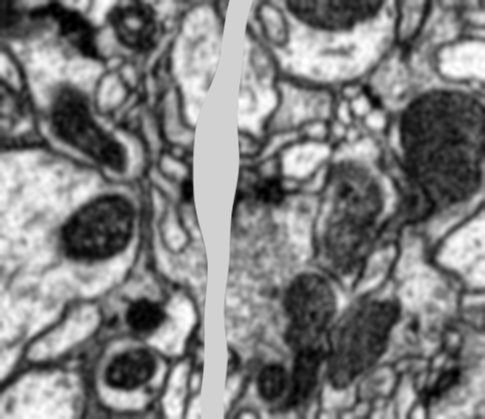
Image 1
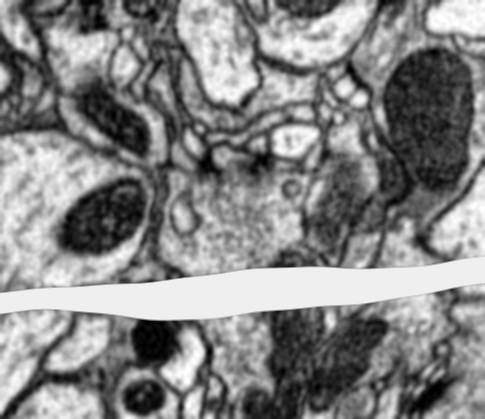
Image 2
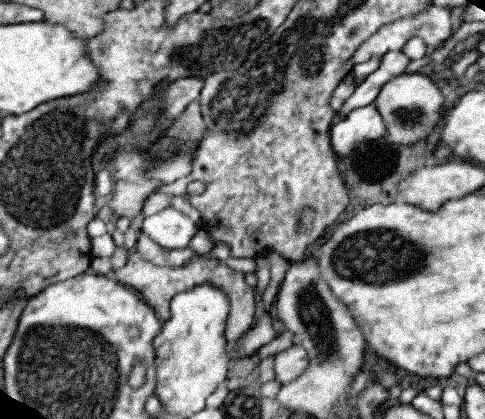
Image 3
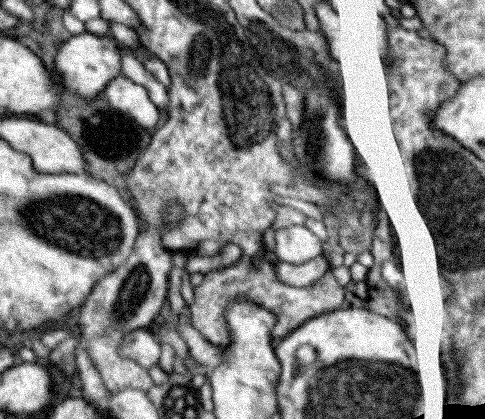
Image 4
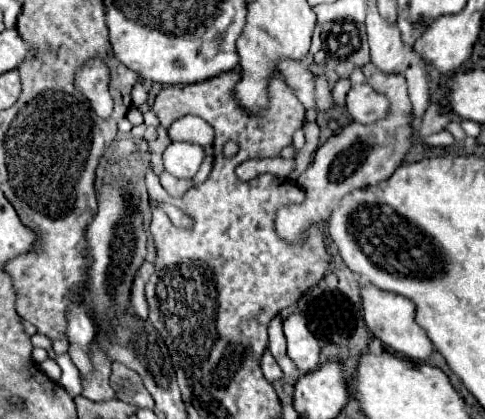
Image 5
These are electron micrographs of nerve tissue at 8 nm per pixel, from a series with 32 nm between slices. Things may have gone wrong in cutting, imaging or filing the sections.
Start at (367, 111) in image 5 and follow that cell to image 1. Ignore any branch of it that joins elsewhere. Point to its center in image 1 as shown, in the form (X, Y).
(111, 92)

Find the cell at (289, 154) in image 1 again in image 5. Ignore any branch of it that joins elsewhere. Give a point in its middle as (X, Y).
(183, 159)

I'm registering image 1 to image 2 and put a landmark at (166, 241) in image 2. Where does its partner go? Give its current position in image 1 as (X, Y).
(158, 254)

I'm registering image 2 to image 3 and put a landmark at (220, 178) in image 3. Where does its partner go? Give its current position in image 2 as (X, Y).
(276, 208)

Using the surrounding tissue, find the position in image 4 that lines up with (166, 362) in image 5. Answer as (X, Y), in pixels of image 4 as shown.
(257, 43)

